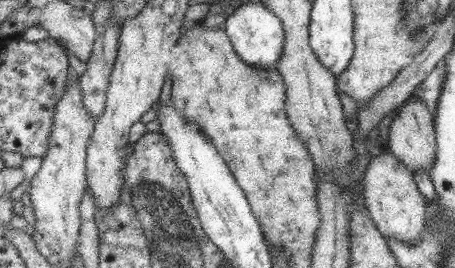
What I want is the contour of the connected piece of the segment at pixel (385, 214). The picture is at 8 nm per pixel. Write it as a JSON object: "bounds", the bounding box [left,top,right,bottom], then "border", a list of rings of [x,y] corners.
{"bounds":[362,151,426,243],"border":[[[389,151],[373,157],[362,179],[365,209],[379,231],[390,239],[410,243],[420,237],[426,227],[426,197],[418,188],[413,173]]]}

